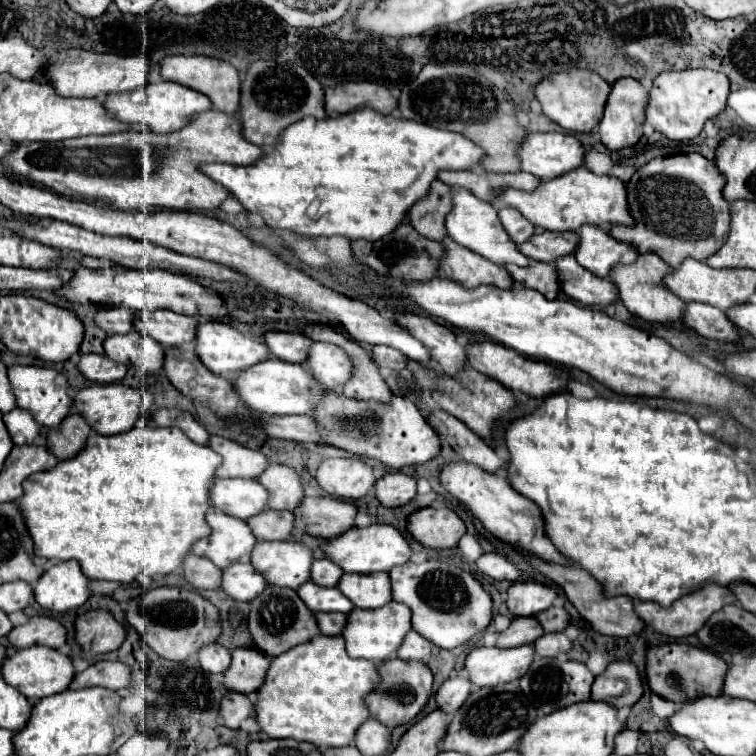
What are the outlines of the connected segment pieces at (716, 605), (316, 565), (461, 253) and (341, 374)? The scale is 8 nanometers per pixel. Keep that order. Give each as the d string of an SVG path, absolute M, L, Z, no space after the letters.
M707 584L701 590L675 600L669 608L663 608L657 602L637 602L635 612L639 614L639 618L643 618L643 622L647 626L655 628L657 632L673 636L673 638L683 638L683 636L691 636L691 634L699 632L703 628L703 622L707 622L707 618L711 618L711 614L723 610L723 606L727 606L727 604L735 604L735 594L731 594L731 590L725 586Z
M329 558L315 560L311 566L311 580L319 586L337 586L339 578L343 576L343 570Z
M445 236L441 240L445 254L439 260L439 270L457 282L463 282L465 286L479 286L479 284L491 284L499 288L509 288L513 284L507 270L499 264L489 262L487 258L481 258L479 254L459 246L455 240Z
M315 342L309 350L309 358L305 362L305 368L323 382L325 388L343 386L347 380L351 380L353 362L347 358L347 352L335 344Z

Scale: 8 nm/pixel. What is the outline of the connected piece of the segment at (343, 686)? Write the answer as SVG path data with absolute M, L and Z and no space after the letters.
M319 634L307 644L295 646L271 662L267 678L259 688L259 700L255 702L255 712L261 730L269 738L295 738L311 742L317 748L349 746L355 740L357 728L371 718L367 710L367 694L377 688L379 668L371 660L355 660L347 656L343 636L323 636Z

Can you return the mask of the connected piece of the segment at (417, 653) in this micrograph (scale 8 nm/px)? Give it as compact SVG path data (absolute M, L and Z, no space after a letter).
M411 630L403 640L403 646L397 650L397 658L425 662L431 656L431 650L433 650L433 644L421 634L417 634L415 630Z

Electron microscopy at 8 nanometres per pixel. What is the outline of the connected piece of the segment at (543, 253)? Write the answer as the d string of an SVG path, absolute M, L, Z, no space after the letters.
M539 230L535 232L527 242L519 244L519 250L539 262L553 262L559 256L571 254L579 242L577 232L549 232L549 230Z

